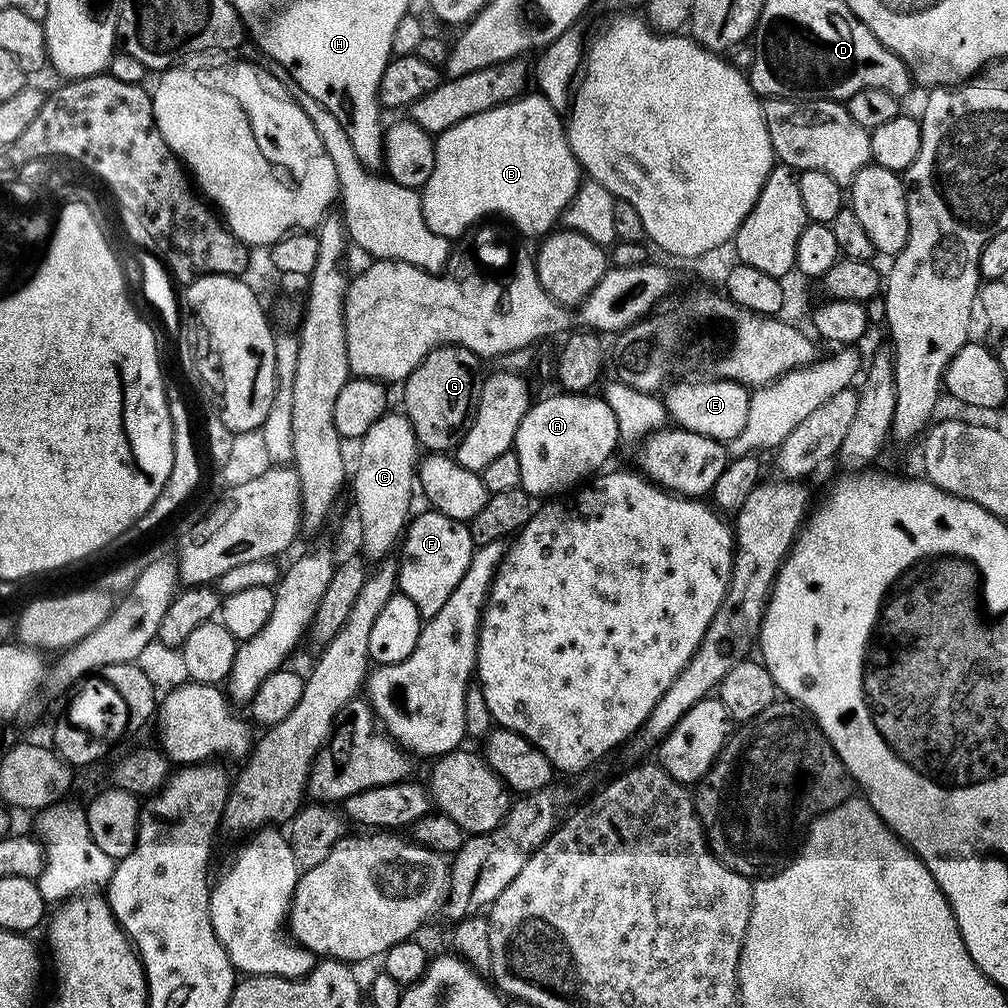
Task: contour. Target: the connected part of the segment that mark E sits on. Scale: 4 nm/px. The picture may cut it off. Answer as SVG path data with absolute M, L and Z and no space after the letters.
M696 378L691 382L673 383L663 393L662 401L673 425L721 442L731 442L746 427L746 414L750 414L749 395L745 385L733 380Z

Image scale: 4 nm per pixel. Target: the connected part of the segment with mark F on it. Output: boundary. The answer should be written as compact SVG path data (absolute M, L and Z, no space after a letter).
M435 510L427 511L417 511L409 519L402 535L400 560L398 559L396 570L399 595L410 598L410 602L418 606L421 618L433 616L438 614L438 610L442 610L442 605L446 598L450 598L454 586L458 586L462 574L466 574L466 566L470 566L474 551L470 530L465 521L446 518L446 514Z

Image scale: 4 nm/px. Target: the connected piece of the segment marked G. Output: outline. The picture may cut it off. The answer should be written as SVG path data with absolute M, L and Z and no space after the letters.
M444 344L430 350L412 373L402 382L404 388L403 415L408 417L416 435L416 443L421 449L432 454L452 454L466 438L470 422L476 417L476 407L480 401L481 357L475 356L460 344Z

